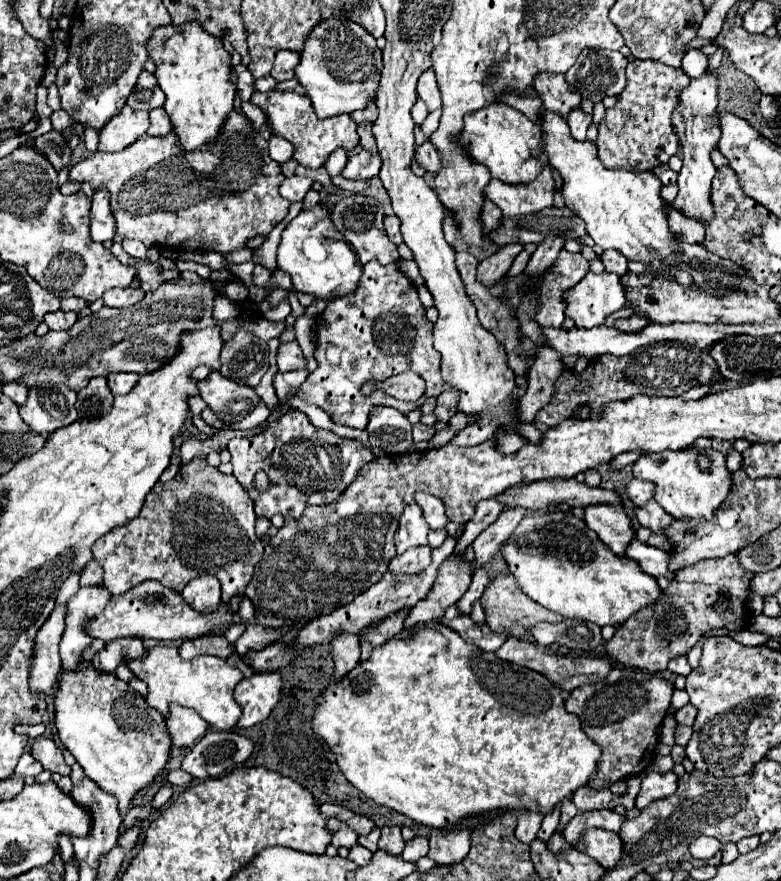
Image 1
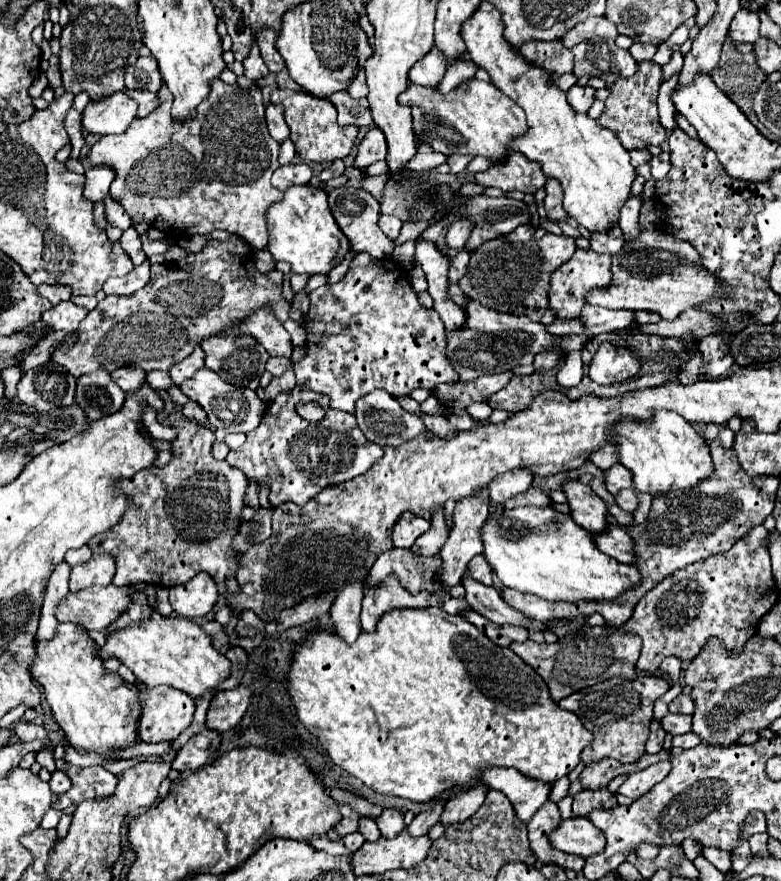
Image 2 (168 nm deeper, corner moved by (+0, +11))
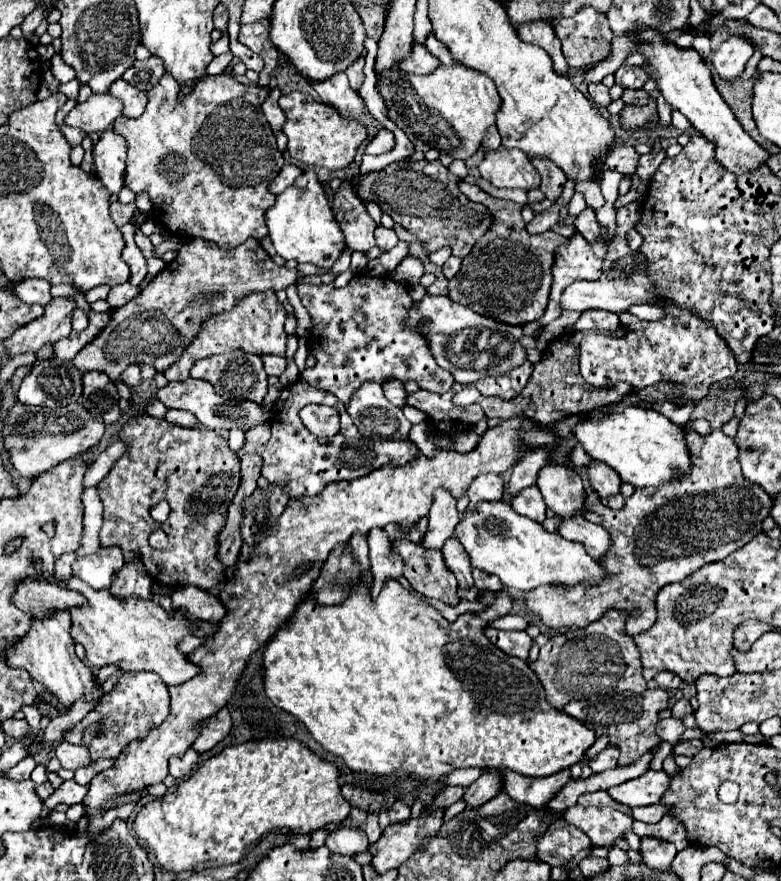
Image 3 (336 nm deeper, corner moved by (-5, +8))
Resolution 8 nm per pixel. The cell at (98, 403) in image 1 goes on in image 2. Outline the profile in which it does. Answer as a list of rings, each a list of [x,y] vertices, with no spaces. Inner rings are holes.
[[[98,369],[82,375],[76,387],[76,403],[86,411],[90,421],[116,413],[124,405],[124,391],[112,381],[110,373]]]

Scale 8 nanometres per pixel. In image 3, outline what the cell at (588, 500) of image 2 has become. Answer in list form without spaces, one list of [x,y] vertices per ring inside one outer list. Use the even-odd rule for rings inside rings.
[[[545,464],[539,472],[537,488],[541,490],[545,504],[561,518],[583,516],[585,508],[585,488],[581,476],[563,464]]]

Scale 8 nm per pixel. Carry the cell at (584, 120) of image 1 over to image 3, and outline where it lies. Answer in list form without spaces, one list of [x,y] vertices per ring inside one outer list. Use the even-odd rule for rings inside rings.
[[[601,82],[589,84],[589,96],[591,96],[591,100],[593,100],[595,104],[599,104],[599,106],[609,106],[609,104],[611,104],[609,90],[607,90]]]

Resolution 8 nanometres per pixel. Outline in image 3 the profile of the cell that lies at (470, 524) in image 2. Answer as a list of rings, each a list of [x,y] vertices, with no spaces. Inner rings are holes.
[[[479,476],[471,482],[467,494],[469,494],[469,506],[467,512],[473,512],[481,502],[501,500],[503,496],[503,478],[501,476]]]

